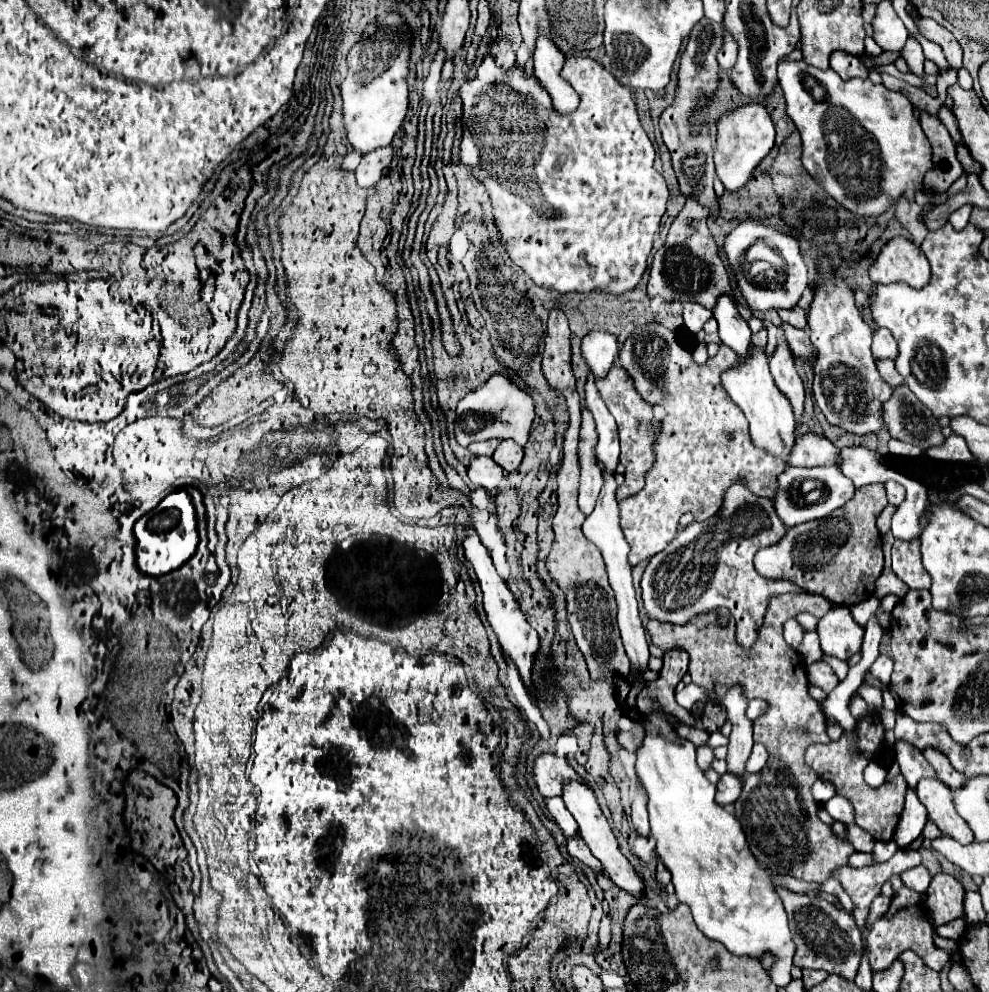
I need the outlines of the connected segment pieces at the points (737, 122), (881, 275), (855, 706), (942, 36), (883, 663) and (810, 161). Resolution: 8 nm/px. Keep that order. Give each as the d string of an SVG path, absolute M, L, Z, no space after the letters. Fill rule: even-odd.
M746 103L724 113L718 121L718 135L714 147L716 173L724 183L724 187L730 191L740 189L752 177L754 167L768 155L772 145L774 145L774 123L770 119L766 105Z
M894 237L870 267L870 279L876 285L906 283L912 289L922 289L930 281L930 265L920 247L904 237Z
M854 695L854 697L850 699L850 711L852 711L852 717L854 717L854 719L864 717L864 715L868 713L868 705L866 705L866 701L864 701L860 695Z
M918 17L918 23L916 23L916 29L920 31L922 37L938 43L944 53L946 53L946 59L948 63L954 67L954 69L960 69L962 67L962 49L958 45L958 41L954 39L954 35L944 29L942 25L938 25L936 21L928 19L928 17Z
M880 655L876 659L876 663L870 667L870 675L886 687L890 683L890 675L892 675L892 659L886 655Z
M782 61L778 65L778 81L782 85L782 93L786 99L786 113L794 121L802 139L802 165L816 179L816 183L846 211L858 217L876 219L898 199L914 201L916 193L928 193L924 187L924 175L934 169L932 163L932 147L926 139L918 119L914 125L914 109L912 103L900 93L890 91L884 85L874 85L870 79L848 79L842 81L838 73L832 69L816 69L808 63L800 61ZM818 83L826 89L826 97L816 101L812 95L812 85Z

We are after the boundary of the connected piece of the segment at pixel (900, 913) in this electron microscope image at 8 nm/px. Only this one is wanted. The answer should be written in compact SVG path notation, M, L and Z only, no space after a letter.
M892 875L890 883L892 883L892 889L894 889L890 907L874 923L874 927L870 929L870 935L868 935L868 953L870 953L872 971L882 971L882 969L890 967L896 961L896 957L906 949L912 949L930 969L942 971L942 967L950 961L950 955L944 949L934 945L934 941L932 941L932 923L926 919L926 911L922 909L920 895L916 891L910 891L902 883L900 875Z

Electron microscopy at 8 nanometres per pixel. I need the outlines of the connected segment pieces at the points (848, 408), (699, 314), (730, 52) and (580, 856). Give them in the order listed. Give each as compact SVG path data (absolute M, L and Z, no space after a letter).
M820 259L822 285L816 287L816 295L808 315L810 341L816 349L814 365L814 399L830 425L848 433L868 435L884 429L882 403L892 397L892 387L880 377L876 359L872 357L872 329L860 315L854 303L854 293L844 279L834 277L834 269L828 259Z
M684 303L684 323L692 333L702 331L704 323L712 317L712 311L698 303Z
M724 29L724 49L718 53L718 63L724 71L730 71L734 67L737 59L738 44L735 39Z
M576 837L574 841L568 841L568 853L572 855L572 859L584 863L584 865L590 867L592 871L596 871L596 873L604 873L600 861L590 853L590 849L586 847L586 843L584 843L580 837Z

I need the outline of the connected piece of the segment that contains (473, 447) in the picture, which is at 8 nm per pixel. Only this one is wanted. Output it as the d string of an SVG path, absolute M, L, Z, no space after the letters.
M490 439L490 441L482 441L482 443L470 443L468 451L472 451L474 455L492 455L498 447L498 439Z

